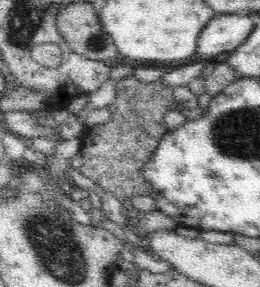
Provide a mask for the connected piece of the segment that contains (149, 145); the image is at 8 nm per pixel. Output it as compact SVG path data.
M135 76L123 78L116 82L115 98L108 106L110 119L97 128L88 128L83 137L81 172L113 193L127 211L135 208L131 201L133 197L153 194L154 188L142 177L142 168L154 156L161 137L169 131L163 116L172 108L172 99L173 89L159 81L143 83Z

